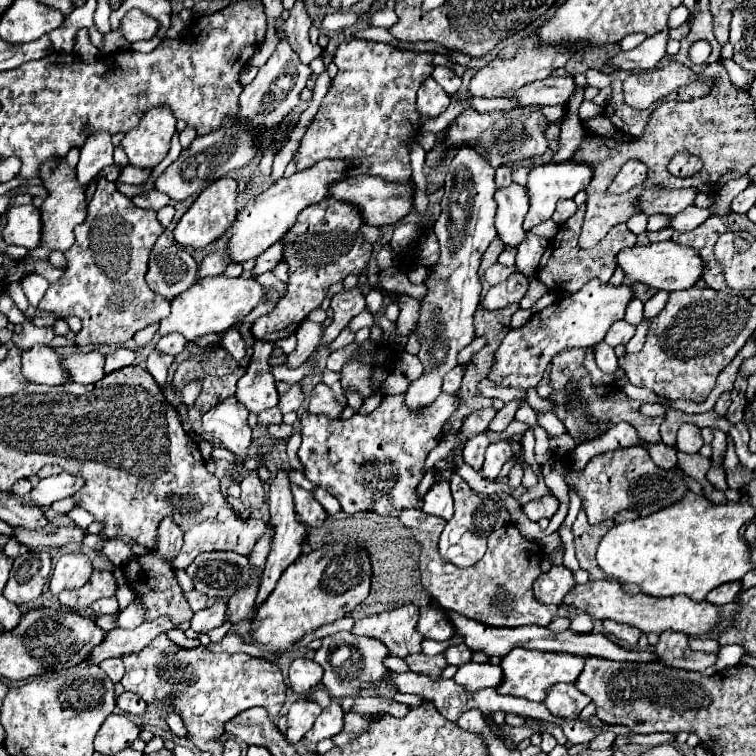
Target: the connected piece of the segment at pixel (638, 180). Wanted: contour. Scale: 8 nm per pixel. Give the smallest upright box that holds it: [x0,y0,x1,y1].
[609,161,647,193]

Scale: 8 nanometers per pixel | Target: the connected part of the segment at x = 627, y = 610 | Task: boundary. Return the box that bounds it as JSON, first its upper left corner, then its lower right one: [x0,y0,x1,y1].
[565,581,721,637]

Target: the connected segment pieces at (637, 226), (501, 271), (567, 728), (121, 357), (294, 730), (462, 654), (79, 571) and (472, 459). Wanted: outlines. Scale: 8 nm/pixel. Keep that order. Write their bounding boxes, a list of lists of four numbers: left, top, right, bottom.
[[625,215,647,235],[483,263,517,285],[562,721,597,743],[105,347,135,373],[285,697,323,743],[445,645,473,665],[49,553,93,595],[463,433,489,471]]

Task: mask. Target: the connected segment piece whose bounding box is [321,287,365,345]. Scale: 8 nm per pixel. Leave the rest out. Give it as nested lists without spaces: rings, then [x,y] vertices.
[[[359,287],[345,289],[331,299],[331,307],[335,311],[333,323],[323,331],[321,345],[329,345],[331,341],[335,341],[335,337],[349,325],[349,321],[365,309],[365,295]]]

